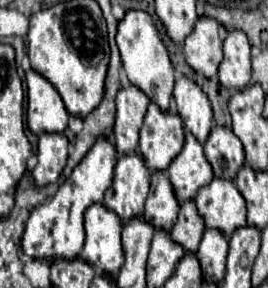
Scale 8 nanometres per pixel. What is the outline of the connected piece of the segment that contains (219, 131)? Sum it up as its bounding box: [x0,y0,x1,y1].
[205,125,245,179]

